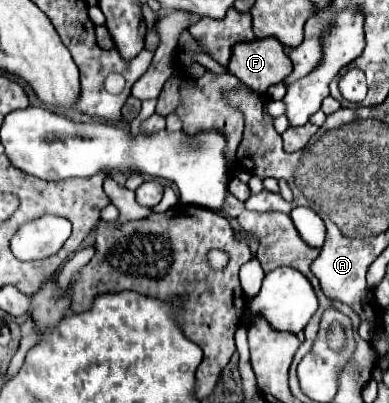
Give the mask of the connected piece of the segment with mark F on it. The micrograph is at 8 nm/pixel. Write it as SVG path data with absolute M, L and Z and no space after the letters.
M268 36L236 44L232 48L228 72L250 90L264 94L272 84L282 82L292 72L292 64L284 46L274 36Z

